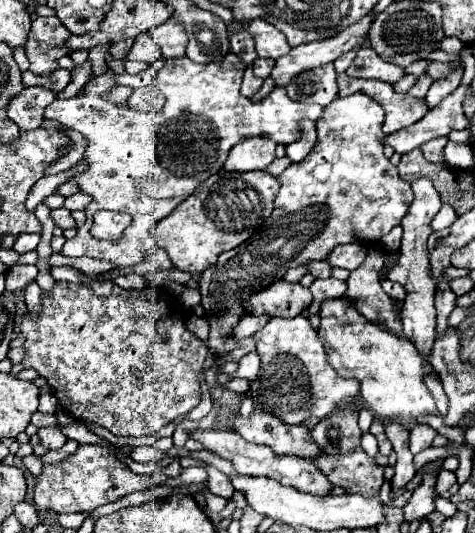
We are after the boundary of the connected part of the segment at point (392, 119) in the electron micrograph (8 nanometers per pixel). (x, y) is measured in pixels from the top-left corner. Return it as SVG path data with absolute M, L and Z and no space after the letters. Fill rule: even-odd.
M346 73L338 75L338 97L346 97L352 93L366 93L368 97L376 99L384 111L386 111L386 121L384 121L384 133L394 133L404 129L406 125L414 125L424 117L428 107L424 105L422 99L414 99L408 95L398 95L392 91L392 85L384 81L374 81L374 79L354 79L348 77Z

